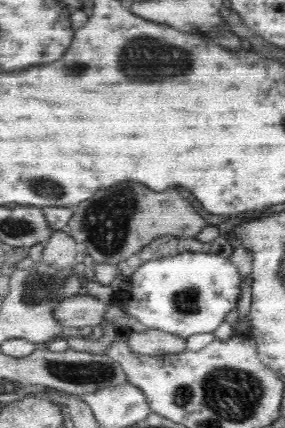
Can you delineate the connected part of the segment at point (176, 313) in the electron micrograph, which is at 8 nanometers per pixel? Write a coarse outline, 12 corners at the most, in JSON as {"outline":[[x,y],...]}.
{"outline":[[230,257],[152,259],[112,302],[148,328],[213,333],[237,306]]}

